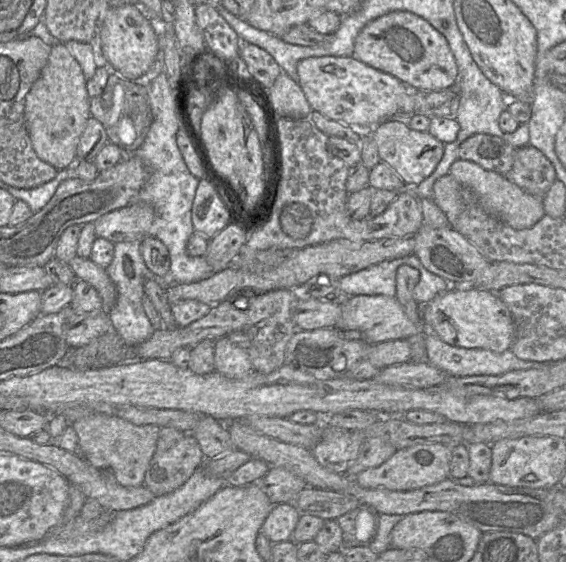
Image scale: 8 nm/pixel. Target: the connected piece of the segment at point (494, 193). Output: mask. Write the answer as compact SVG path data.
M458 158L450 166L449 174L474 193L478 203L487 214L499 219L513 229L530 228L546 214L543 198L529 194L504 175L486 170L472 161Z

